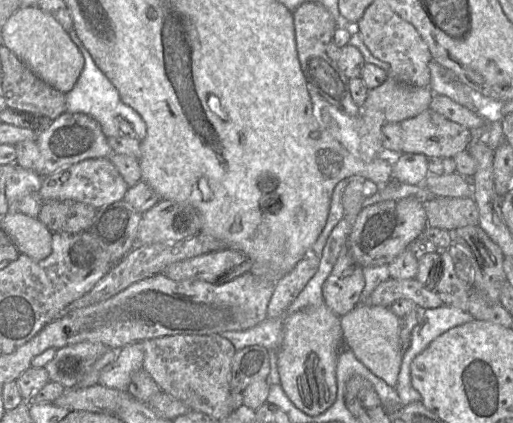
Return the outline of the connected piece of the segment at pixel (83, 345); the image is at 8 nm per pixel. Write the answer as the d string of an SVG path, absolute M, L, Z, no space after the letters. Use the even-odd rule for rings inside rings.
M85 341L57 349L54 358L44 368L47 370L50 381L62 384L66 389L75 387L89 372L94 363L108 351L102 343Z

